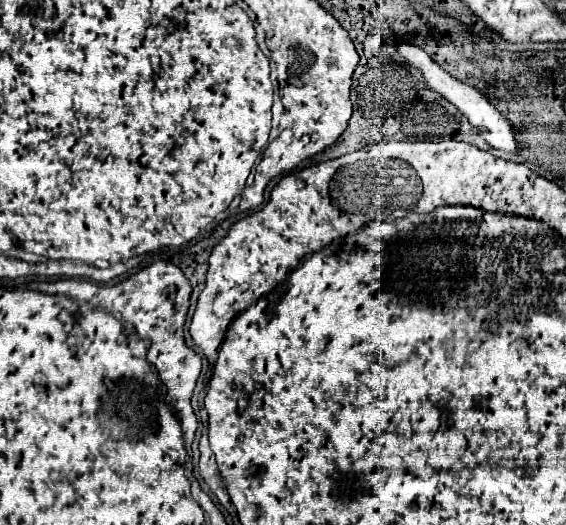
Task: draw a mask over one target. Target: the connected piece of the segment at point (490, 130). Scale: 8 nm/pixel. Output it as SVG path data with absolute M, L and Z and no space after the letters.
M398 42L398 44L396 44L396 50L398 50L398 54L400 54L402 58L406 58L406 62L408 62L410 66L416 66L416 68L422 72L422 76L426 78L426 84L428 84L434 92L442 94L448 102L452 102L452 104L470 120L470 124L478 128L480 136L482 136L492 148L502 150L502 152L510 152L510 154L516 154L516 152L518 152L518 142L516 142L516 138L514 138L514 134L516 134L514 126L508 122L506 116L502 116L502 114L488 102L488 98L486 98L478 88L474 88L472 84L464 84L464 82L458 82L456 78L452 78L446 70L442 70L436 62L432 62L432 58L430 58L420 46L414 46L414 44L408 44L408 42Z

